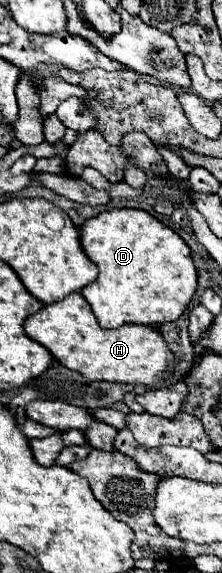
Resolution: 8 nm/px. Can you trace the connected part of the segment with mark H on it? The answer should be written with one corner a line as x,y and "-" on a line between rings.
71,293
27,317
25,331
31,339
47,347
61,365
79,371
89,381
155,385
173,375
175,357
171,357
167,341
163,341
163,335
155,327
123,325
119,329
103,329
81,293

